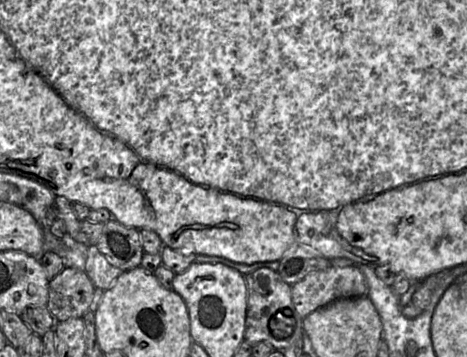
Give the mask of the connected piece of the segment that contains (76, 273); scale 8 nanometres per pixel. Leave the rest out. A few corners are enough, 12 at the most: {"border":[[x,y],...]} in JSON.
{"border":[[64,267],[49,280],[58,322],[82,318],[94,290],[85,271]]}

